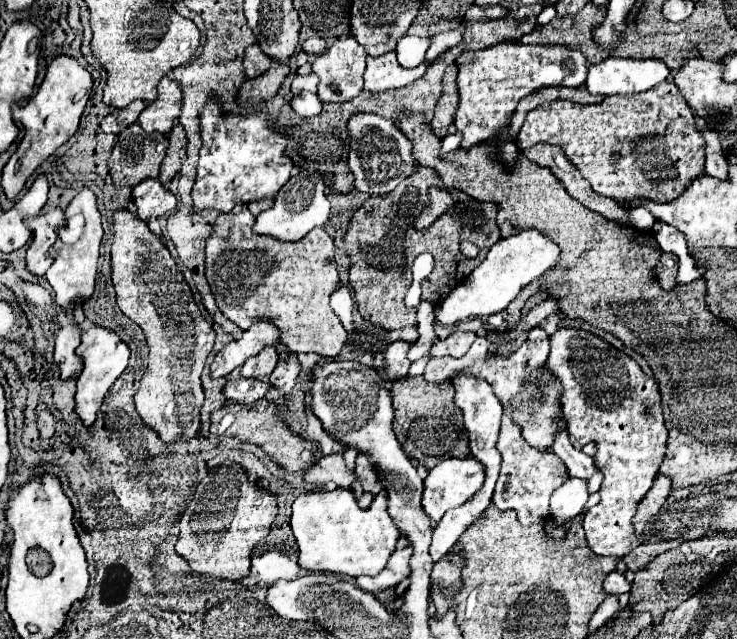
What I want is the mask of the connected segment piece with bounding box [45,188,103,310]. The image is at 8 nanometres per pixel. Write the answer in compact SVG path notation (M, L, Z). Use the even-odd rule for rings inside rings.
M83 188L67 206L65 216L75 216L83 214L85 225L83 236L79 238L79 242L74 244L65 244L58 237L55 245L59 247L59 254L53 262L53 266L47 270L45 278L51 284L53 292L55 292L55 302L67 310L75 300L79 298L89 298L93 294L93 286L95 286L95 274L97 274L97 258L99 258L99 246L101 246L101 238L103 238L103 228L101 228L101 214L95 202L95 194L91 188Z

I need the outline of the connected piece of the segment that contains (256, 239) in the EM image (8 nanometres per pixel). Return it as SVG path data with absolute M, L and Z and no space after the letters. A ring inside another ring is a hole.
M237 204L231 212L217 216L213 232L207 238L205 276L219 310L241 330L247 330L255 318L271 320L281 330L281 342L289 348L289 352L315 352L327 358L339 356L343 348L349 348L349 334L337 314L329 308L329 298L339 286L333 238L323 228L315 228L305 236L305 240L301 238L297 242L279 242L273 236L255 234L251 228L253 224L255 216L247 210L245 204Z

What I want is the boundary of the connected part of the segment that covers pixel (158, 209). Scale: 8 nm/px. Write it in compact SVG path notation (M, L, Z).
M147 178L145 182L141 182L141 186L135 186L133 202L137 206L139 218L145 222L151 216L163 216L177 208L175 196L157 178Z

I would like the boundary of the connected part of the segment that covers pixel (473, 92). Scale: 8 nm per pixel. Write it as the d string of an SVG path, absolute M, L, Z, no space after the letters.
M515 40L499 42L483 50L465 50L455 60L459 68L459 110L455 114L455 124L463 132L461 148L471 148L473 144L489 140L493 134L503 142L499 152L507 168L517 162L517 146L509 138L509 116L515 112L517 102L533 90L545 86L581 86L587 78L587 60L577 50L577 46L561 44L521 44Z

